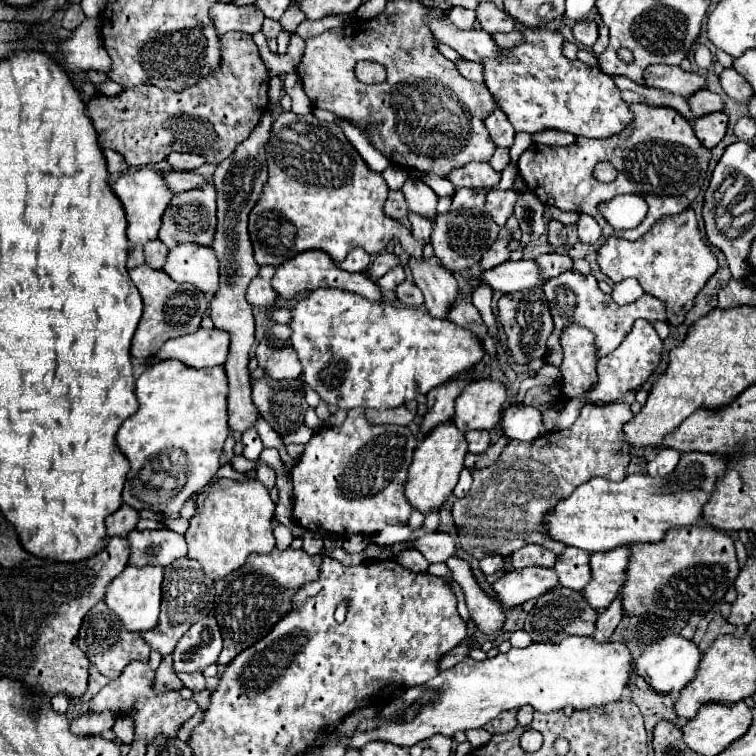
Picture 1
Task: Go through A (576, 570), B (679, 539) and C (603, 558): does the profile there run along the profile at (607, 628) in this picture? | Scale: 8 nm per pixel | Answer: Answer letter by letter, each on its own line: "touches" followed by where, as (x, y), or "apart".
A: apart
B: touches (621, 606)
C: touches (609, 604)

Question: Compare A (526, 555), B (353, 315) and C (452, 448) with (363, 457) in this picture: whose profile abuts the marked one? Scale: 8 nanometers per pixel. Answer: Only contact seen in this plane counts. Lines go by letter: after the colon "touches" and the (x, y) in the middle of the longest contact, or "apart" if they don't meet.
A: apart
B: touches (357, 407)
C: touches (406, 477)

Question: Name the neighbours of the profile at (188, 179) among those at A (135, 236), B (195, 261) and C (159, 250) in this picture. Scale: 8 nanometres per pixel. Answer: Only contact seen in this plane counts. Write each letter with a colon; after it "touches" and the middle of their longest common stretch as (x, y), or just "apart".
A: touches (167, 183)
B: apart
C: apart

